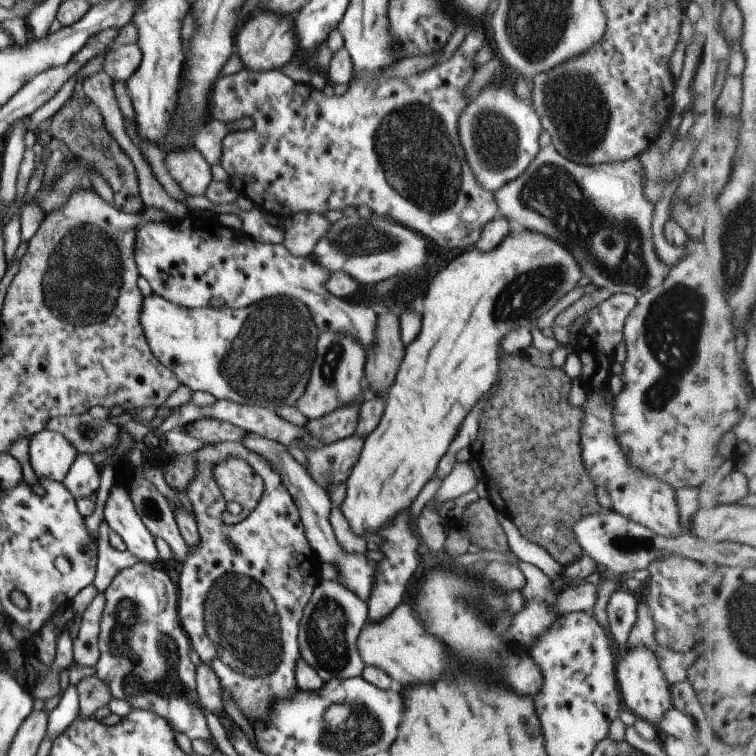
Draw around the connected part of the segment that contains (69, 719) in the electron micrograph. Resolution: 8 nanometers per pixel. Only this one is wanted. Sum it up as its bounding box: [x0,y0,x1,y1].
[46,685,79,741]

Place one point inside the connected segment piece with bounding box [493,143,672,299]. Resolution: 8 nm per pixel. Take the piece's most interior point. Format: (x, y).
(601, 214)

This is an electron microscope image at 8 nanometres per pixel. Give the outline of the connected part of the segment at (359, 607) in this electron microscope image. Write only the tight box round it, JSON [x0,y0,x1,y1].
[299,578,366,681]

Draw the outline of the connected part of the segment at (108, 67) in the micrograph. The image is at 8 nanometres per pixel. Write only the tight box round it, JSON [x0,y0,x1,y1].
[103,43,142,83]

